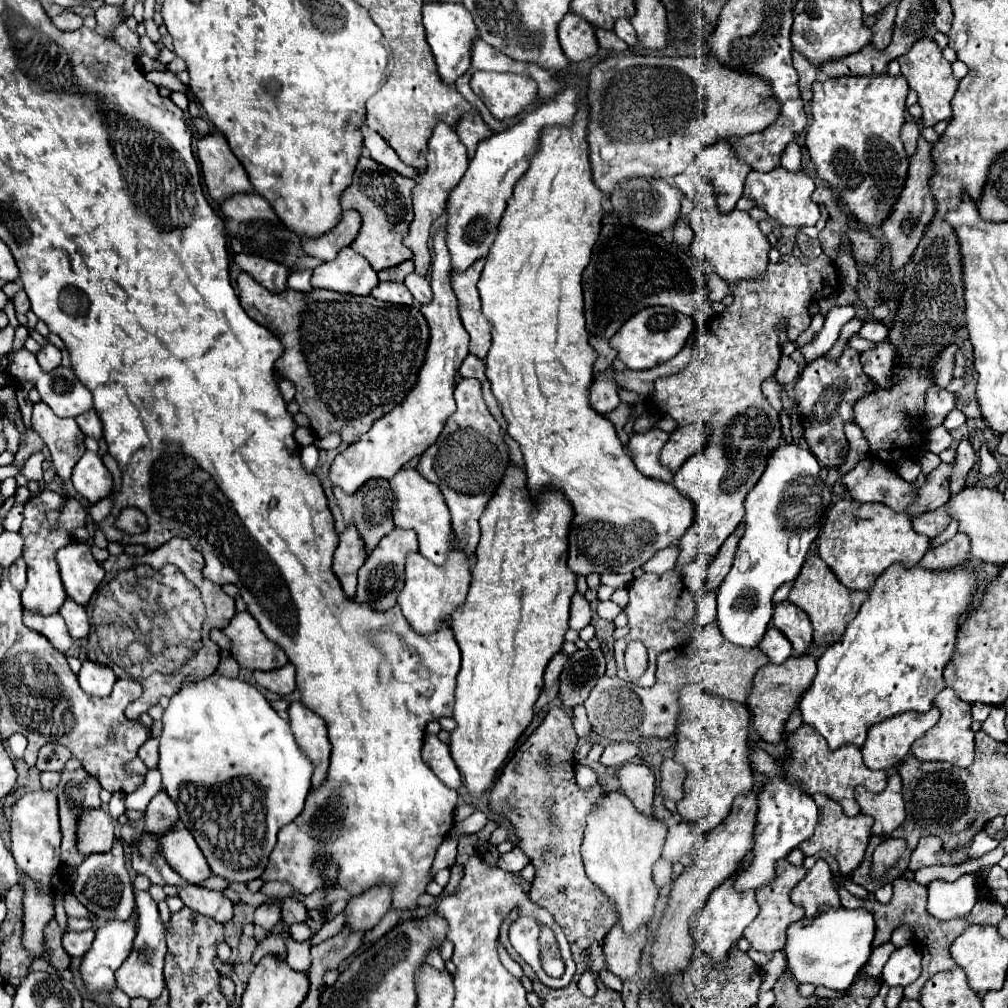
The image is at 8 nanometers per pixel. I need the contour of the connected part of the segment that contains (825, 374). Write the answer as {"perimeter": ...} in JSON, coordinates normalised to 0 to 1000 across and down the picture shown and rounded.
{"perimeter":[[[838,342],[830,358],[813,354],[799,364],[797,372],[789,380],[789,400],[799,414],[799,438],[816,463],[832,465],[838,459],[838,449],[842,447],[838,422],[848,420],[846,402],[850,396],[866,390],[868,386],[870,382],[854,366],[852,348],[844,346],[842,342]]]}

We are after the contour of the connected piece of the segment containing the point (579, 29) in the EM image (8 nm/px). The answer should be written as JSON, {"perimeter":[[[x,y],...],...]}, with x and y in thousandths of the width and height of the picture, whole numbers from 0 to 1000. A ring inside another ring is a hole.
{"perimeter":[[[563,13],[555,23],[555,43],[566,63],[580,61],[592,53],[590,29],[576,15]]]}

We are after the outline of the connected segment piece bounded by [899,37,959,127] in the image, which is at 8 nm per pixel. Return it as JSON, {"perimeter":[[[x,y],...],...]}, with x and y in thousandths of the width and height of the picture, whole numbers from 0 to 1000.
{"perimeter":[[[926,37],[912,39],[902,53],[894,55],[894,74],[902,78],[902,86],[910,92],[912,104],[916,108],[916,126],[926,126],[932,120],[943,118],[943,98],[949,90],[951,80],[943,72],[943,63],[936,59],[936,53]]]}

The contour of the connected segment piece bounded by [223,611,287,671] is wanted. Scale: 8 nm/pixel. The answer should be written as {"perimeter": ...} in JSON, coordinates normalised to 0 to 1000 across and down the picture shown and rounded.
{"perimeter":[[[245,606],[233,608],[221,628],[229,634],[231,654],[247,666],[269,666],[285,658],[283,646],[257,626],[255,616]]]}

